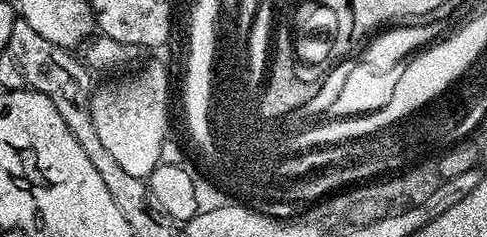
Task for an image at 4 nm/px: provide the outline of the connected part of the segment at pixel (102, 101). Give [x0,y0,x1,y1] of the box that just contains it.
[90,61,170,179]

